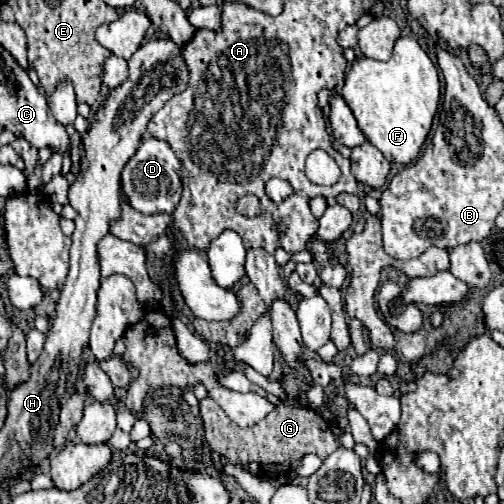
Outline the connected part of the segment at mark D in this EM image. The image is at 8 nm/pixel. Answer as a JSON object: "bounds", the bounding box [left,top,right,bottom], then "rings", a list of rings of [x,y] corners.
{"bounds":[122,138,182,214],"rings":[[[160,138],[144,140],[140,148],[136,150],[136,154],[128,160],[128,164],[122,170],[122,194],[128,196],[128,202],[138,212],[172,214],[182,194],[182,182],[180,182],[178,172],[180,172],[180,160],[176,158],[174,150],[170,148],[166,140],[160,140]]]}

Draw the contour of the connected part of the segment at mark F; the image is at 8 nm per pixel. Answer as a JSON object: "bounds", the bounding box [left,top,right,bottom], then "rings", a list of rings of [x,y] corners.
{"bounds":[342,36,438,166],"rings":[[[402,36],[396,40],[388,62],[370,58],[352,62],[342,88],[342,98],[354,112],[368,142],[372,142],[390,162],[406,166],[418,156],[438,110],[438,70],[414,38]]]}

